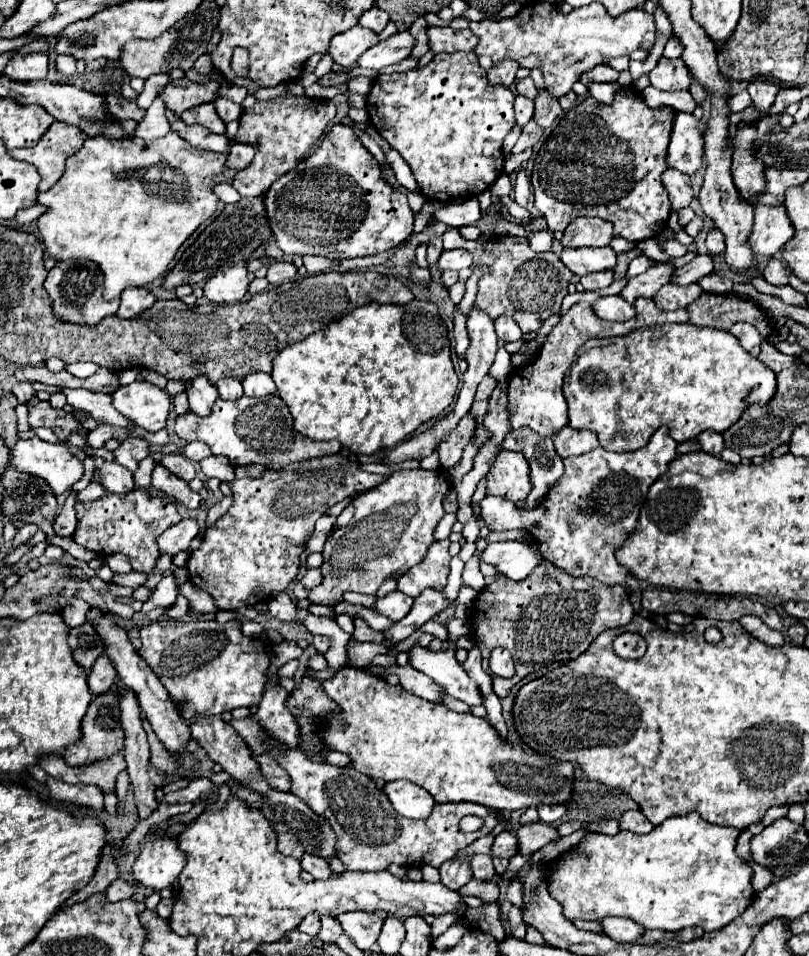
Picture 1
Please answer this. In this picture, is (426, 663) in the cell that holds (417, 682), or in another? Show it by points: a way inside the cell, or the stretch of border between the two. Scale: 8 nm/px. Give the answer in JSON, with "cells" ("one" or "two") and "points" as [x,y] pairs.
{"cells":"two","points":[[409,663],[411,667],[433,679],[444,692]]}

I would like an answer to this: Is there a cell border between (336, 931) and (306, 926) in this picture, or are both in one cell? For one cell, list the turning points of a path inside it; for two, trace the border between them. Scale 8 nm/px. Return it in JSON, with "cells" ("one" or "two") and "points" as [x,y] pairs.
{"cells":"two","points":[[318,937],[319,931],[321,931],[322,927],[321,916]]}

